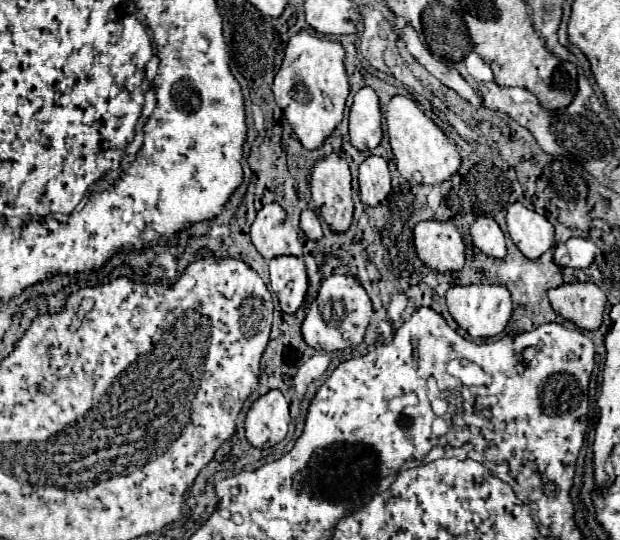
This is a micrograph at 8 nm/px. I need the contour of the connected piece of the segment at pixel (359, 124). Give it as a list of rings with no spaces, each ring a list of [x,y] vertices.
[[[362,87],[354,95],[350,109],[350,141],[358,151],[372,151],[382,141],[380,101],[372,87]]]

